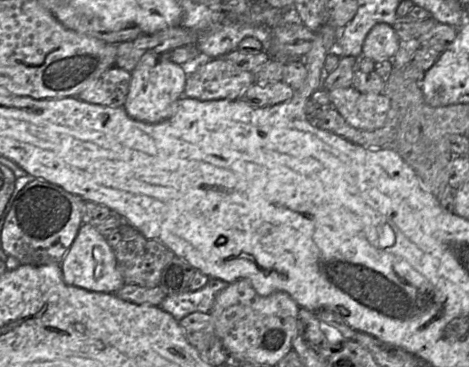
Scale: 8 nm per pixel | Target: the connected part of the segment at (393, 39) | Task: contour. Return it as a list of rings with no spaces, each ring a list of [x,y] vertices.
[[[378,23],[365,38],[362,56],[375,63],[382,60],[392,60],[399,48],[399,43],[400,39],[392,25]]]

